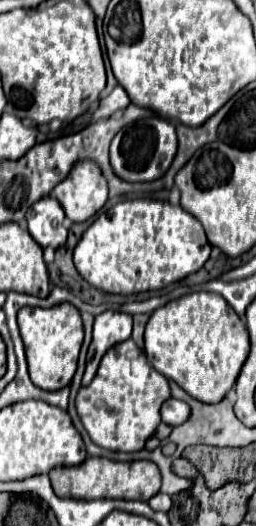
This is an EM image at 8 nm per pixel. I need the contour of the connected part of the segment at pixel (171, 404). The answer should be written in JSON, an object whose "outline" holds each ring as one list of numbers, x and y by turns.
{"outline":[[168,399,162,409,160,409,160,415,162,415,162,421,170,427,174,425,180,425,188,419,190,415,190,407,184,403,184,401,178,401,178,399]]}

